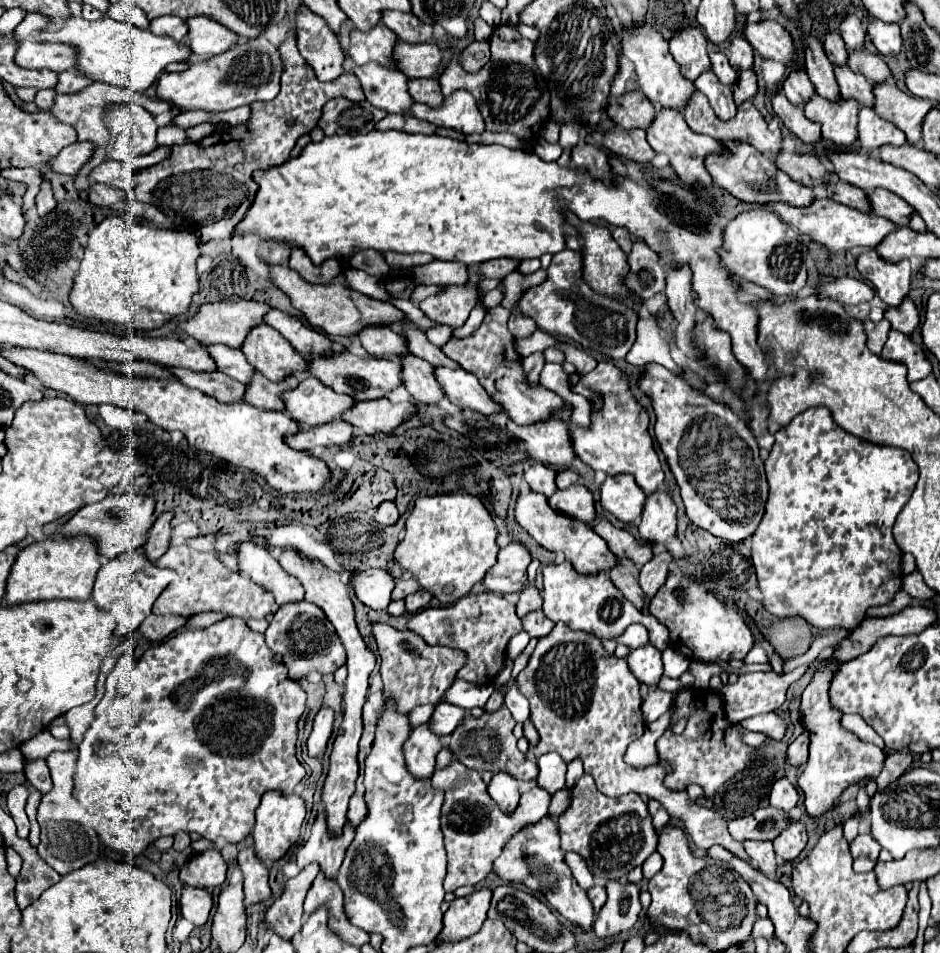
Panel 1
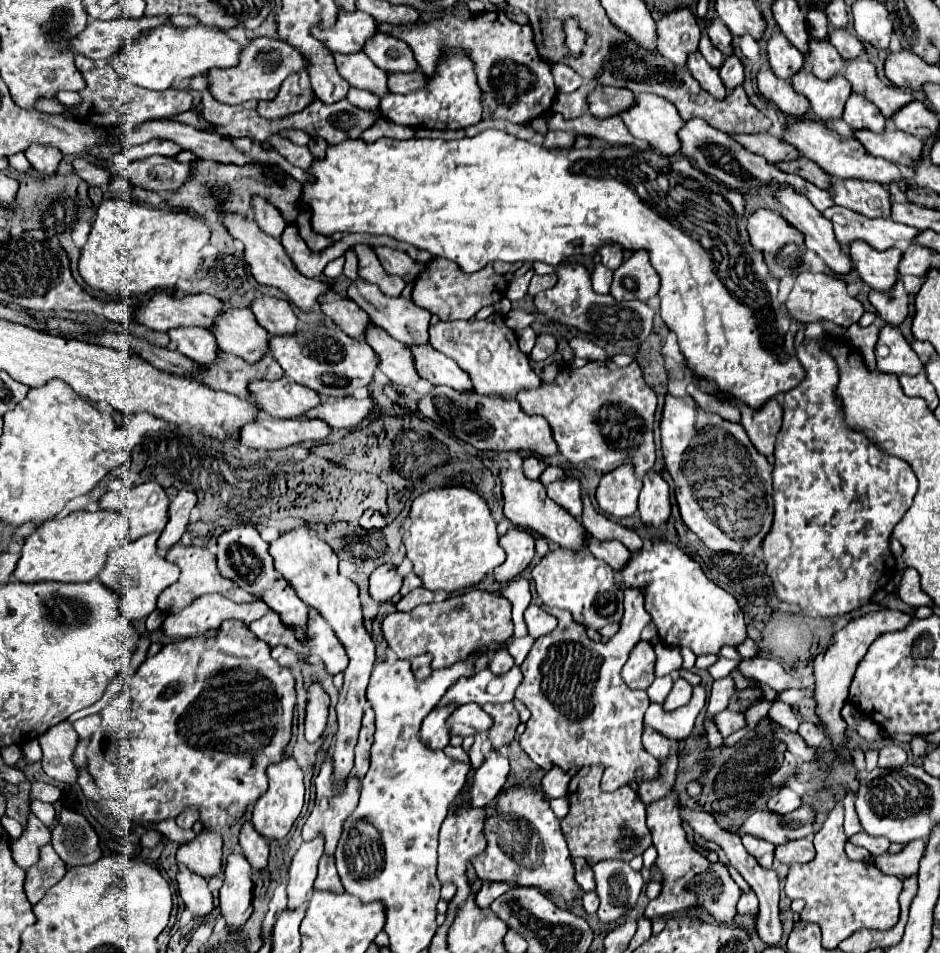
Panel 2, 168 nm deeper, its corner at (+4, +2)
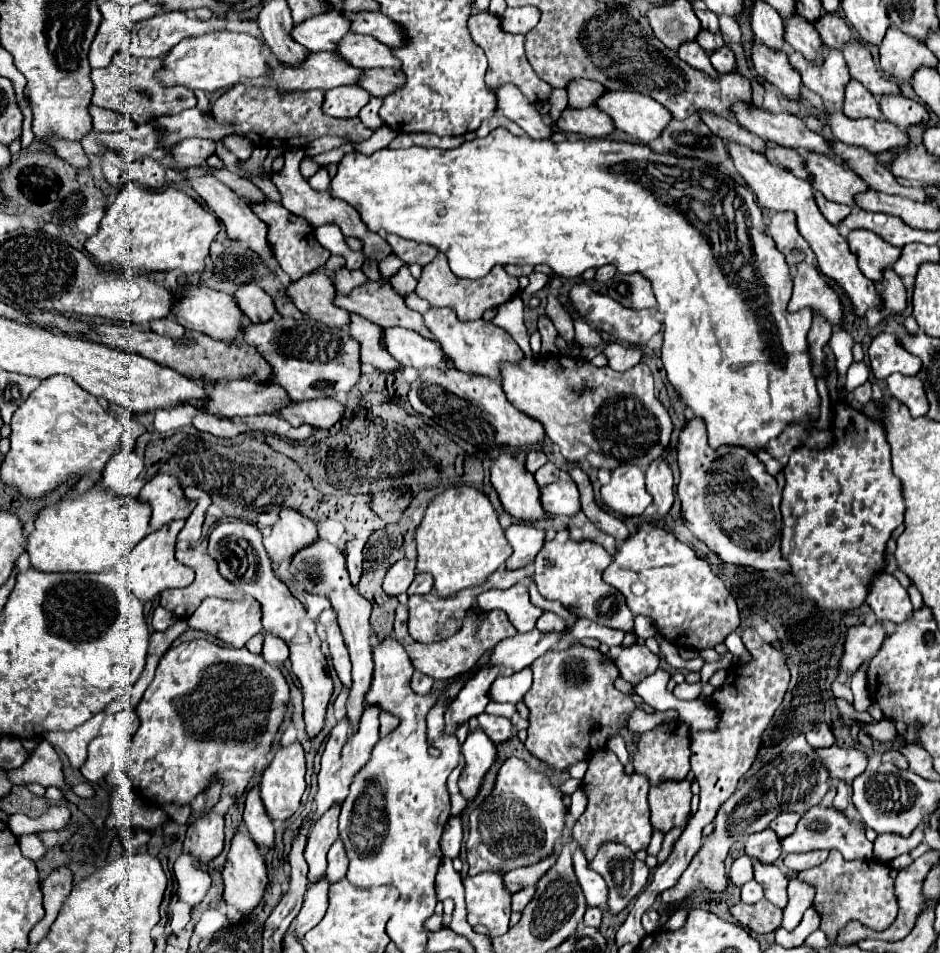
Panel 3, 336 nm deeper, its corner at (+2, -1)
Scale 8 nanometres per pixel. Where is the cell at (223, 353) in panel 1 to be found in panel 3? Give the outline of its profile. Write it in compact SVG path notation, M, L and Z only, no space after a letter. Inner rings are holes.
M164 317L164 319L156 319L150 323L150 331L164 335L164 337L172 337L172 339L180 339L184 335L184 327L176 323L174 317Z

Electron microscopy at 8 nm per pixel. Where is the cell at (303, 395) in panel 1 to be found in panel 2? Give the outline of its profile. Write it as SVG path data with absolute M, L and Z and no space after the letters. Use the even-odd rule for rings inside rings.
M288 378L250 382L252 402L274 418L302 418L308 410L322 404L320 396Z

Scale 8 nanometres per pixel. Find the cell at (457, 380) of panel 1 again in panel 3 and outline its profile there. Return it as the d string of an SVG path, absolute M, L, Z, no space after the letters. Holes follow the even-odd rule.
M386 327L384 347L404 367L414 367L420 371L426 367L444 365L444 353L436 341L424 339L420 333L404 327Z

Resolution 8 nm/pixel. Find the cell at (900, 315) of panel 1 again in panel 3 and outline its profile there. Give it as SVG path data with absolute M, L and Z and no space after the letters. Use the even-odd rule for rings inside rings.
M892 267L884 269L882 281L876 283L876 291L884 297L884 309L892 313L902 313L906 309L906 289Z

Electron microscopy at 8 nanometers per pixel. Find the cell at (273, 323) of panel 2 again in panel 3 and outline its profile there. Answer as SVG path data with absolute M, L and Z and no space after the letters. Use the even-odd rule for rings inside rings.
M254 283L242 285L234 293L234 301L250 321L270 321L276 315L276 307L270 295Z

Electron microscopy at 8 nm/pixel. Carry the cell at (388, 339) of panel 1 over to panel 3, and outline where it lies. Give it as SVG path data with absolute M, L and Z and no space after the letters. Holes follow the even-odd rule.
M314 271L286 287L286 295L292 299L300 313L314 317L320 323L346 329L348 327L348 311L332 305L332 297L336 289L332 279L326 273Z

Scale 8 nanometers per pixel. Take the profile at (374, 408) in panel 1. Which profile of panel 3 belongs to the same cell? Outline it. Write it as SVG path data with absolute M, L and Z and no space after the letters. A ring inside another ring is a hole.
M312 399L312 401L292 401L278 411L294 427L306 423L320 429L332 429L332 425L342 417L344 405L334 399Z

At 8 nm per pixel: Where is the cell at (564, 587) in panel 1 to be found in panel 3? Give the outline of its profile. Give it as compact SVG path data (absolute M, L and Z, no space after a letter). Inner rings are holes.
M546 541L542 551L534 561L534 581L538 591L548 597L560 601L564 607L572 609L576 615L592 619L600 625L620 629L624 633L634 631L634 613L628 609L624 595L612 585L602 581L602 571L610 565L612 557L608 557L606 549L592 541Z

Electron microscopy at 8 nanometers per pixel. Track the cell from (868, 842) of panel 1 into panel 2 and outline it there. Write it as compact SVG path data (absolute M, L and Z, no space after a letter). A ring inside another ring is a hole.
M858 832L858 834L850 836L850 842L852 842L854 846L866 848L872 856L884 854L884 852L888 850L888 846L890 846L890 842L886 842L886 838L874 838L874 836L866 834L866 832Z

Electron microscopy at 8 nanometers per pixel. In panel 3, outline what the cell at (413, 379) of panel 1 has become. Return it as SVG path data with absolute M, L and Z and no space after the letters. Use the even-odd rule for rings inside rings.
M350 313L348 333L352 339L356 339L360 343L360 361L362 363L370 363L380 371L394 371L400 367L400 363L384 349L384 341L380 341L382 327L370 323L368 319L364 319L356 313Z

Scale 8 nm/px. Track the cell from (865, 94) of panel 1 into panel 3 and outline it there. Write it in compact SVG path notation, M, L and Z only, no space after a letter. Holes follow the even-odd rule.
M798 13L784 19L784 41L794 51L800 51L808 61L812 63L822 61L824 45L820 41L820 35L816 33L814 25L808 23L804 17L800 17Z

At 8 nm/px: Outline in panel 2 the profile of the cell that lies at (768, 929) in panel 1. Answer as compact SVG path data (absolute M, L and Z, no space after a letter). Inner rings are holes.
M752 892L742 894L742 898L738 902L738 914L744 914L744 916L756 916L758 914L758 898Z

